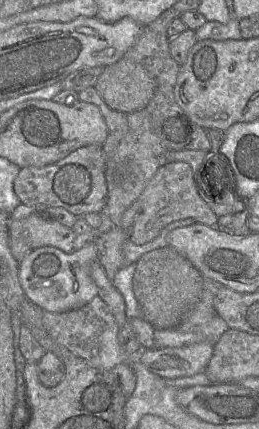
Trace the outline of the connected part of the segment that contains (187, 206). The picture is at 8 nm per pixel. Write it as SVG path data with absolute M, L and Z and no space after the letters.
M169 162L158 168L140 197L140 208L130 232L130 240L138 245L156 238L170 223L192 218L197 223L216 227L218 216L199 196L193 170L187 162Z

